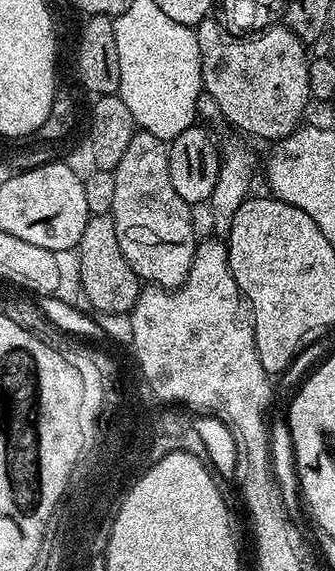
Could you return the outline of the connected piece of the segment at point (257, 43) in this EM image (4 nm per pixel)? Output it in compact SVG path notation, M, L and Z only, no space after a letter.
M213 16L204 18L199 25L194 29L200 54L201 54L201 68L202 68L202 87L206 95L212 98L214 104L217 106L220 117L225 118L229 123L233 124L237 129L251 134L263 140L271 140L270 142L278 142L287 137L291 131L296 130L302 123L303 112L307 103L310 101L310 76L309 76L309 56L306 56L306 47L301 39L293 33L288 27L275 24L266 30L258 31L253 35L235 35L226 31L225 26L222 26L220 21Z

